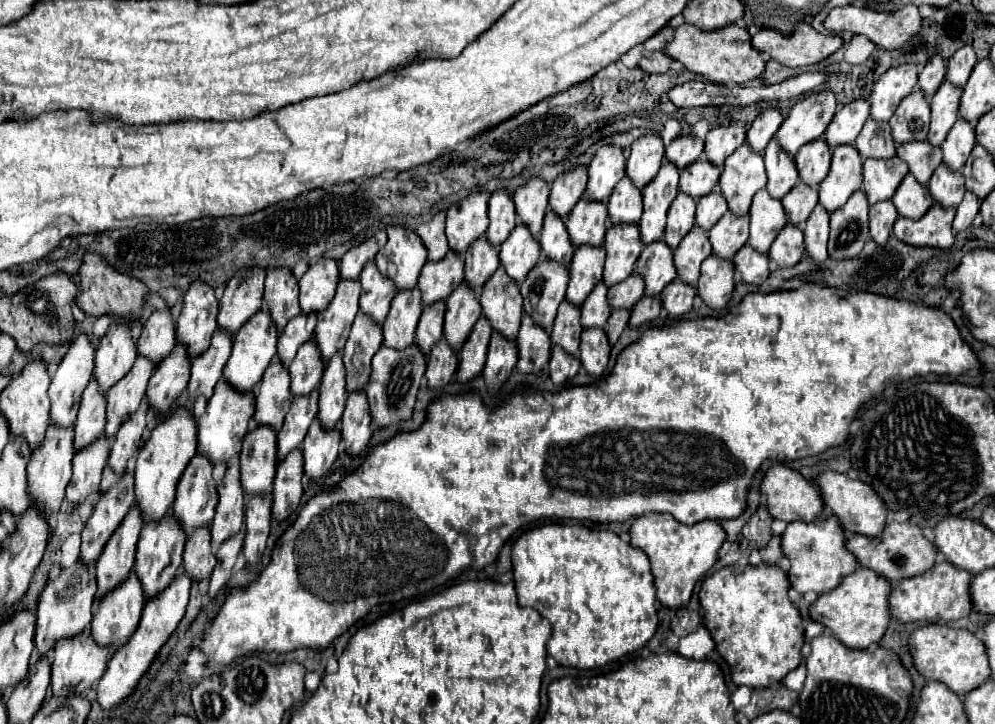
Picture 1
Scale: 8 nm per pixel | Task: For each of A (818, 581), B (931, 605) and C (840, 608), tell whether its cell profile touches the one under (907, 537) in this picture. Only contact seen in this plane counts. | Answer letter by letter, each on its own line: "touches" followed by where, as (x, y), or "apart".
A: touches (851, 550)
B: touches (918, 574)
C: touches (877, 572)

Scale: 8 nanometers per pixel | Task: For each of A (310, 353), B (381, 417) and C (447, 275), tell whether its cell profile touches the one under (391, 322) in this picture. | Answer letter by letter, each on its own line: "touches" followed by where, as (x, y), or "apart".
A: apart
B: touches (398, 349)
C: touches (420, 297)

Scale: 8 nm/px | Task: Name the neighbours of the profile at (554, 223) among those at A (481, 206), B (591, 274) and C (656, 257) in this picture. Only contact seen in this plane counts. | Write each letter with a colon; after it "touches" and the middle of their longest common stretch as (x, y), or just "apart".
A: apart
B: touches (572, 257)
C: apart

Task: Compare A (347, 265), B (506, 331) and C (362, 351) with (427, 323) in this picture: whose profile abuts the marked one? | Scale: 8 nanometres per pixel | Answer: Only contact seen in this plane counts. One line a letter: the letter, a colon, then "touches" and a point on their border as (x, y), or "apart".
A: apart
B: apart
C: apart

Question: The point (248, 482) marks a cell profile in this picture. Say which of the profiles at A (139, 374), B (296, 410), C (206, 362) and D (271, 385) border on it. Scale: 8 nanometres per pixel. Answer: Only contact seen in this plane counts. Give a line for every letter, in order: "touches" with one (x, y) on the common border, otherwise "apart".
A: apart
B: touches (276, 447)
C: apart
D: touches (269, 427)

